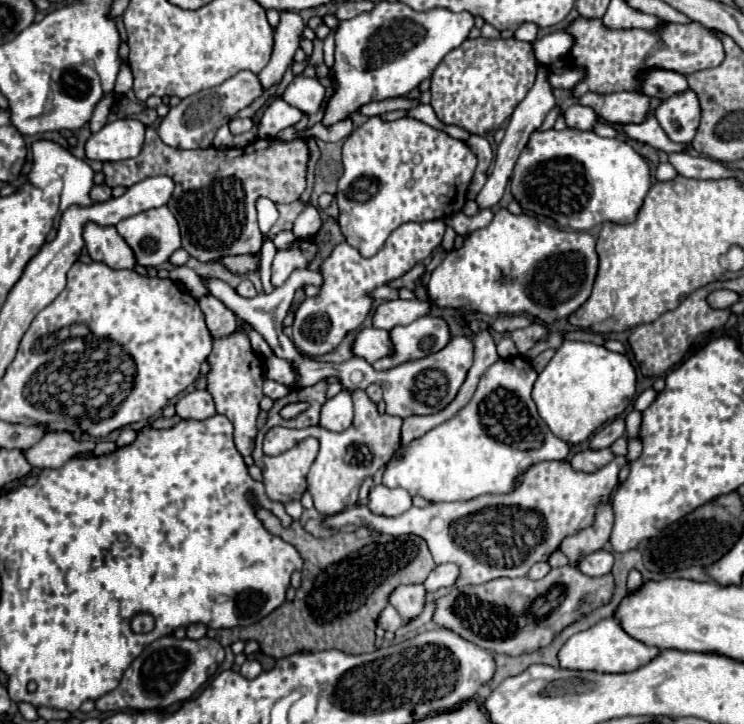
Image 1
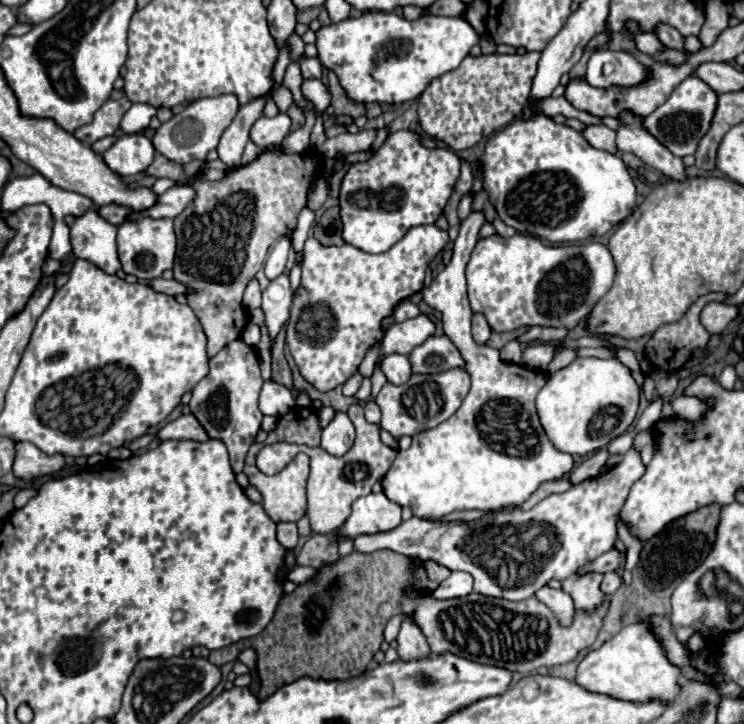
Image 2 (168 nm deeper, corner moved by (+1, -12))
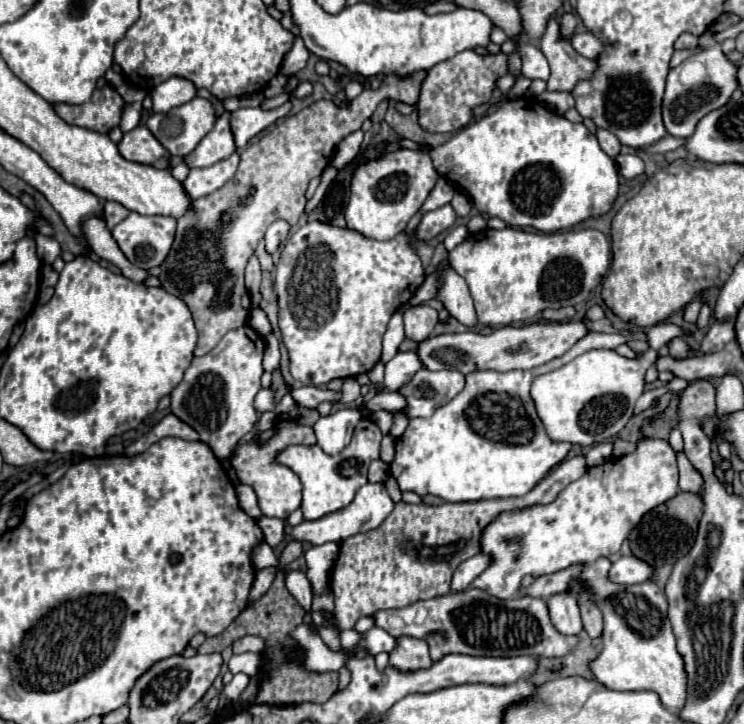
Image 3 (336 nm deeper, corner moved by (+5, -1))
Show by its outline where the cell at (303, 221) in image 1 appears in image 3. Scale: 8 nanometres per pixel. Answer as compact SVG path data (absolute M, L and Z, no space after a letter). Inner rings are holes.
M442 205L440 209L422 215L414 235L408 231L398 233L388 241L374 241L358 235L350 229L338 229L324 223L306 223L300 227L282 249L280 263L276 265L276 293L278 293L278 319L282 341L290 355L290 373L304 385L326 385L328 381L340 377L354 377L358 373L370 371L382 353L382 337L386 333L390 317L408 303L414 291L422 285L426 273L420 257L416 255L414 241L428 241L438 233L452 227L456 221L456 211L452 205Z

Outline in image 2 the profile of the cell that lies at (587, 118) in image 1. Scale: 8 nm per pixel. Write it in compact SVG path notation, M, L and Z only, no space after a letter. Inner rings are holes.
M588 126L584 136L594 148L606 150L610 154L618 152L618 148L616 148L616 132L610 130L608 126Z

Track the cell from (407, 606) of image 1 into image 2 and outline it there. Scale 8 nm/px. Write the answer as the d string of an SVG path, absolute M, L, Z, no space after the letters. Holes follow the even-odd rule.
M406 616L396 642L398 642L398 648L396 648L398 658L404 662L422 660L422 658L432 656L430 646L426 644L426 638L422 636L422 632L418 632L418 626L410 620L410 616Z

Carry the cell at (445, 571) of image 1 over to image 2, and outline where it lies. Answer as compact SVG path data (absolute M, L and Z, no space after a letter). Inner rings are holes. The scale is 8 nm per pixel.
M452 572L450 578L446 578L440 586L438 592L432 592L434 598L444 600L444 598L462 598L472 592L472 576L468 572Z

